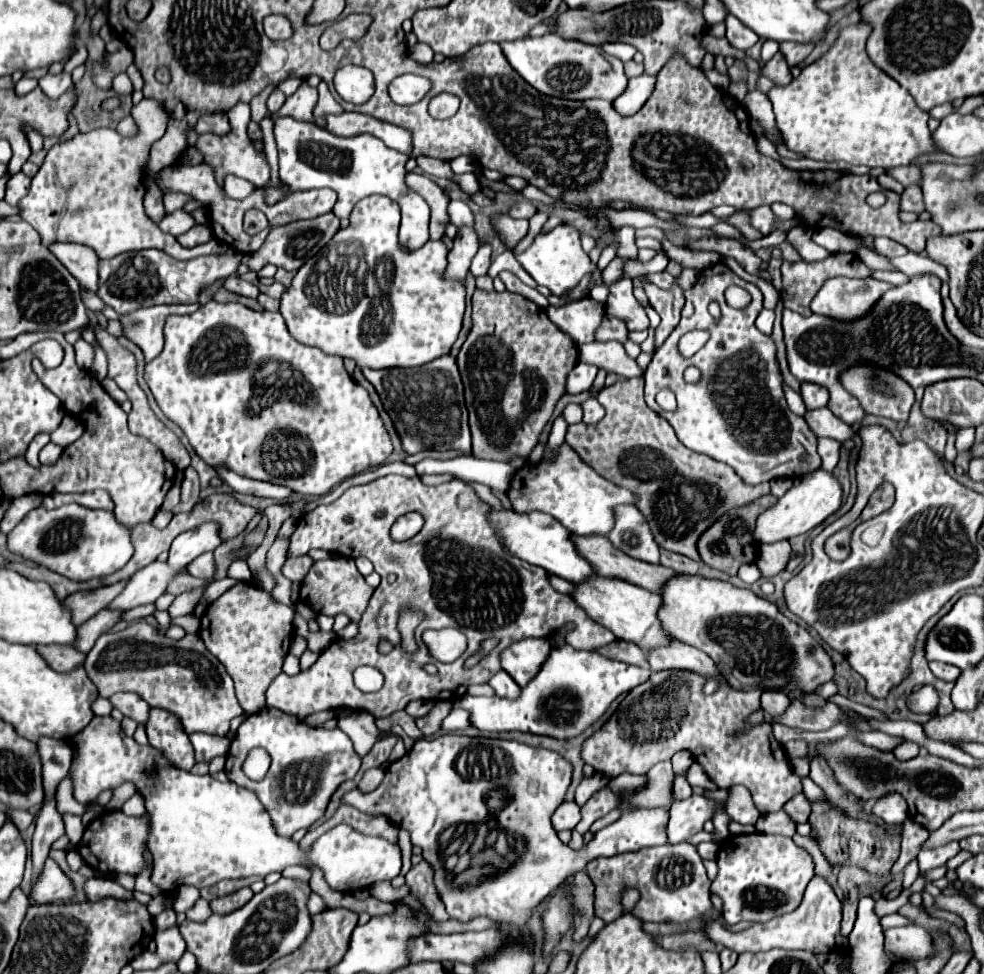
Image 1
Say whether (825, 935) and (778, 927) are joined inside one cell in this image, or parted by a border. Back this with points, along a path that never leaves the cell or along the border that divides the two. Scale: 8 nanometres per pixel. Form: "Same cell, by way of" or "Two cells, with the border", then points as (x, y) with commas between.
Same cell, by way of (802, 931)

